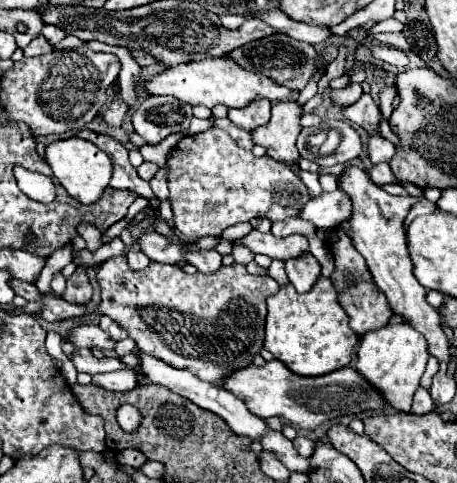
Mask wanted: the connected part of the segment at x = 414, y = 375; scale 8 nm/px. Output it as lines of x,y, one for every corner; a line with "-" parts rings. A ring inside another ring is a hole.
396,323
396,325
384,325
380,331
370,331
368,335
360,337
358,349
356,349
356,361
354,367
386,397
392,409
408,413
412,409
412,397
414,391
420,385
420,377
428,363
428,343
420,333
408,323

